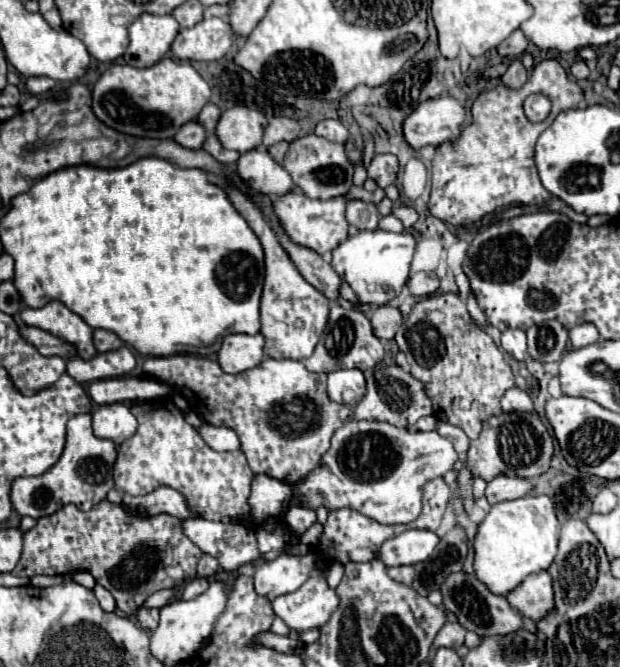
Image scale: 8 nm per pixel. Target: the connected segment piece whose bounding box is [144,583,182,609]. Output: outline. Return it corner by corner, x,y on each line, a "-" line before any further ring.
176,583
172,589
162,589
162,591
158,591
158,593
154,593
154,595
150,595
150,599
146,599
146,607
164,607
174,595
178,595
180,593
180,589
182,589
182,583

